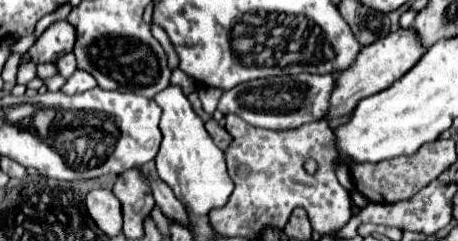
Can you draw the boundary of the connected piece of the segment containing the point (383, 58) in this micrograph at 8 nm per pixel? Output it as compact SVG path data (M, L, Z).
M399 29L395 33L385 35L379 41L363 47L355 65L351 65L349 69L345 69L343 73L337 75L339 85L335 87L335 93L331 95L331 117L351 113L361 99L375 95L375 93L383 91L385 87L389 87L391 83L395 83L399 77L403 77L423 57L425 51L427 49L423 47L419 35L413 29Z

